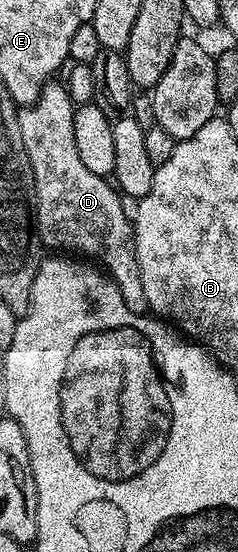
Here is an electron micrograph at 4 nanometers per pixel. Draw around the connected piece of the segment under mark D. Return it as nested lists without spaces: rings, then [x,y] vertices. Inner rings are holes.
[[[49,82],[42,94],[31,106],[21,107],[18,111],[18,130],[22,130],[22,146],[30,158],[32,176],[36,179],[34,197],[34,228],[38,240],[45,249],[55,250],[60,254],[71,254],[99,266],[122,290],[126,306],[133,310],[145,307],[142,290],[142,274],[138,270],[136,257],[136,234],[134,224],[125,217],[120,201],[121,193],[105,177],[90,174],[82,163],[78,146],[74,143],[74,114],[76,105],[72,103],[67,87],[63,83]]]

